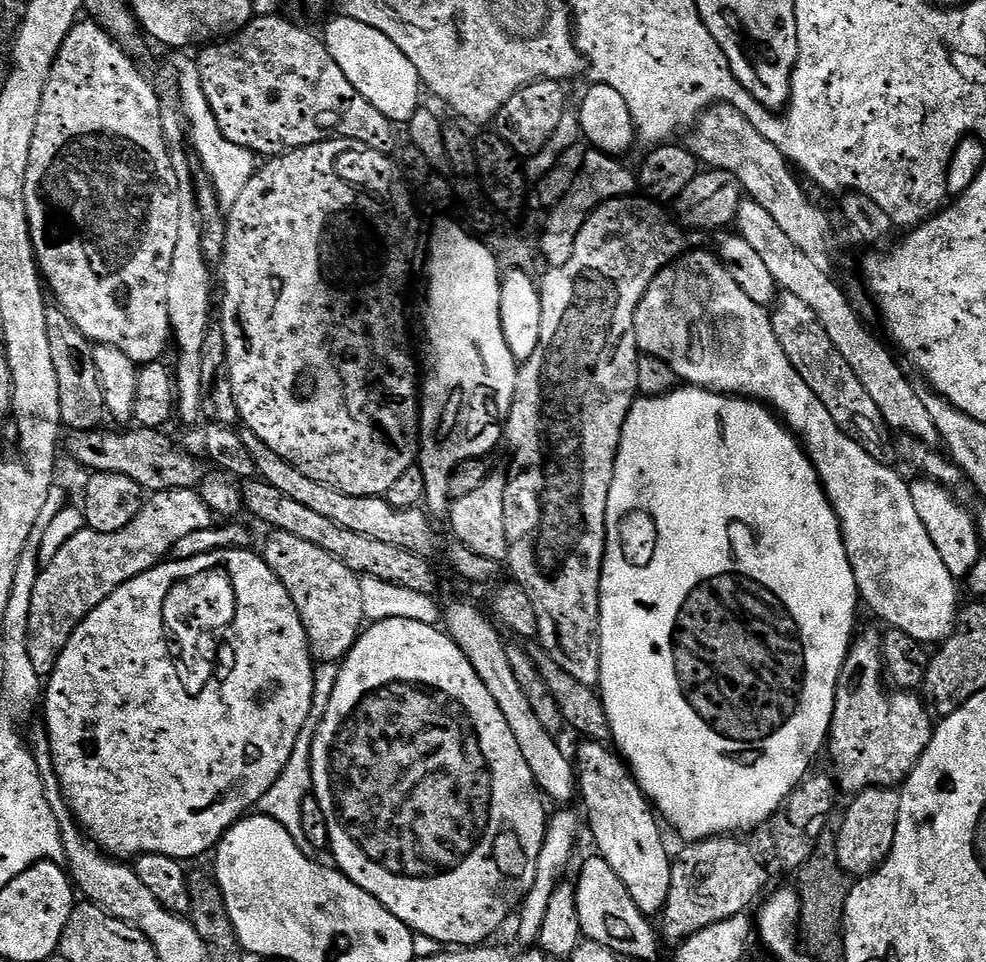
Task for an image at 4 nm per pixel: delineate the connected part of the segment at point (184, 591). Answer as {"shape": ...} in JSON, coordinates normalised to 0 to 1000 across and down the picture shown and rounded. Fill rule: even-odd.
{"shape":[[[226,593],[206,595],[174,610],[166,627],[166,651],[177,677],[178,674],[183,677],[176,689],[188,715],[202,717],[207,714],[211,705],[207,703],[214,701],[215,689],[219,686],[219,664],[238,642],[239,614]]]}

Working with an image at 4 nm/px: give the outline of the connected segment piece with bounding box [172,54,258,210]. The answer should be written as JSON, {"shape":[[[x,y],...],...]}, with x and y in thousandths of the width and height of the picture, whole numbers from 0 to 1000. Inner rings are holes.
{"shape":[[[178,56],[174,67],[178,70],[176,82],[180,91],[183,93],[183,111],[186,112],[191,130],[194,157],[203,164],[203,170],[207,174],[206,182],[209,184],[217,198],[223,211],[224,217],[230,218],[241,210],[242,203],[249,195],[249,189],[262,174],[261,163],[245,152],[237,152],[233,143],[221,135],[221,126],[217,124],[217,114],[213,114],[213,106],[209,106],[209,94],[205,94],[205,81],[201,81],[201,69],[198,61],[191,56]]]}

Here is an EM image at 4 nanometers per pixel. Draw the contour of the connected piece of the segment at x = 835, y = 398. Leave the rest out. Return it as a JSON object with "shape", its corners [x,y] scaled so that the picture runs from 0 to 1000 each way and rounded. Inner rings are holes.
{"shape":[[[795,304],[788,311],[781,324],[785,347],[789,347],[789,356],[793,356],[793,364],[797,364],[797,372],[801,372],[801,380],[813,389],[813,397],[834,414],[834,422],[842,426],[842,435],[859,451],[866,455],[878,472],[882,472],[887,478],[900,479],[901,474],[901,453],[903,446],[897,440],[895,430],[890,422],[886,422],[886,417],[882,415],[882,410],[878,410],[874,397],[866,390],[866,385],[862,385],[862,376],[850,368],[850,363],[846,361],[846,356],[842,356],[842,350],[838,343],[830,335],[830,326],[813,314],[805,306]]]}

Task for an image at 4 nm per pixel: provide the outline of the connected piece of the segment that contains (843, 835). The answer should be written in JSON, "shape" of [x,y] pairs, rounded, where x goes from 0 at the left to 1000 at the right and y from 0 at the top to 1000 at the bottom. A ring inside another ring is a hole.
{"shape":[[[880,819],[863,828],[864,837],[854,844],[856,853],[849,866],[848,896],[853,905],[864,913],[875,913],[892,901],[905,880],[907,863],[911,854],[912,822],[905,819]]]}

